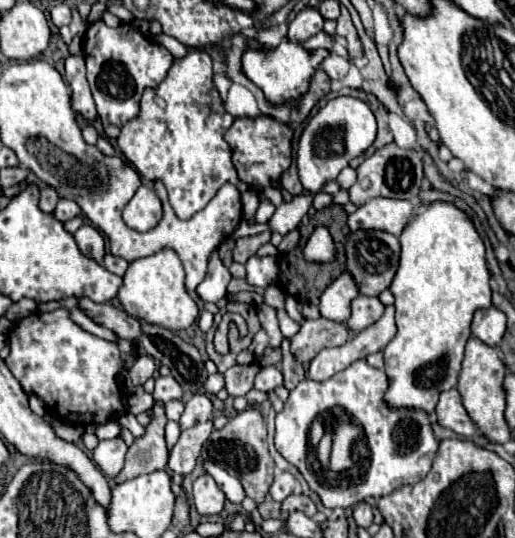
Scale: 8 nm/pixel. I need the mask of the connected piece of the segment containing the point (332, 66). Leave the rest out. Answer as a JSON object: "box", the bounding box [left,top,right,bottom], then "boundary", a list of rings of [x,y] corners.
{"box":[319,52,351,80],"boundary":[[[331,52],[331,54],[321,62],[319,68],[323,68],[323,72],[327,72],[327,76],[329,76],[331,80],[341,80],[341,78],[347,76],[349,66],[351,66],[351,64],[349,64],[349,60],[347,60],[345,56],[339,56],[339,54]]]}

